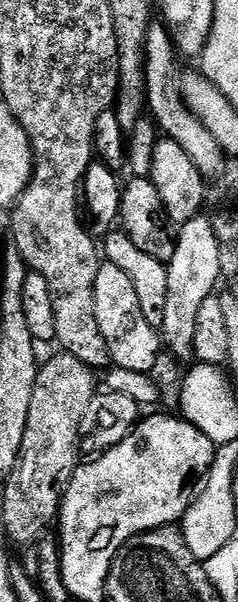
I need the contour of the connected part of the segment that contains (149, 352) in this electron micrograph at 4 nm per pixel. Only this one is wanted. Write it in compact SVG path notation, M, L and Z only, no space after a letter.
M103 263L93 302L113 363L124 370L153 373L159 356L164 352L163 337L143 308L132 278L124 270Z

